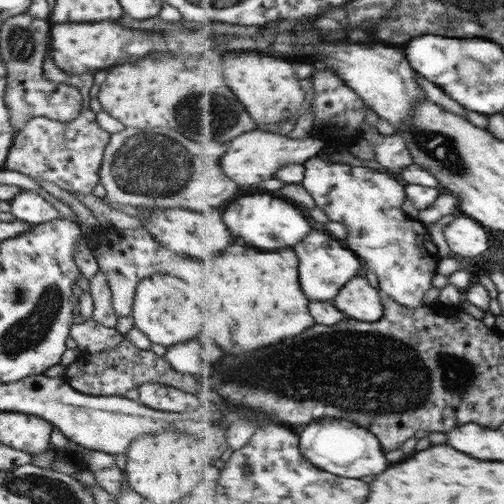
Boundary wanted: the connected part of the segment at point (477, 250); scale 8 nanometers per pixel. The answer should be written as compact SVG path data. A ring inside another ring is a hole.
M457 214L444 233L452 252L465 258L477 258L491 248L492 233L473 217Z

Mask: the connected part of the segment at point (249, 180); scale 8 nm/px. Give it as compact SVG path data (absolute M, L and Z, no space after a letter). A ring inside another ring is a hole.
M258 128L235 138L229 144L229 152L221 159L221 170L234 181L237 180L236 183L241 186L253 186L253 184L271 180L281 168L285 168L289 164L305 165L310 159L319 156L323 146L320 138L316 136L307 135L293 140L289 136L271 134L271 132L261 131ZM223 160L225 160L225 164L223 164Z

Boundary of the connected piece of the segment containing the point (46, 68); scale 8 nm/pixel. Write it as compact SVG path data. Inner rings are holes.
M50 51L44 56L42 75L51 82L77 88L82 96L81 111L71 122L57 122L44 116L30 118L23 128L14 134L3 168L19 172L31 179L40 178L67 192L75 192L76 195L89 195L93 186L99 183L102 153L110 137L110 134L95 123L95 115L89 110L89 88L94 83L94 76L92 73L65 74L55 66Z

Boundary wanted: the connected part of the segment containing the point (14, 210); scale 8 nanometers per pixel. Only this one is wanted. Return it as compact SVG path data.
M23 191L16 194L9 201L11 215L22 222L31 224L41 224L53 219L66 219L62 217L49 202L45 202L39 194L35 192Z

